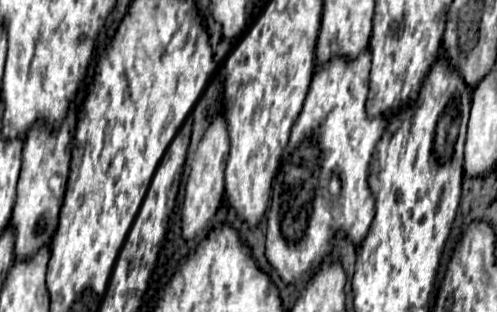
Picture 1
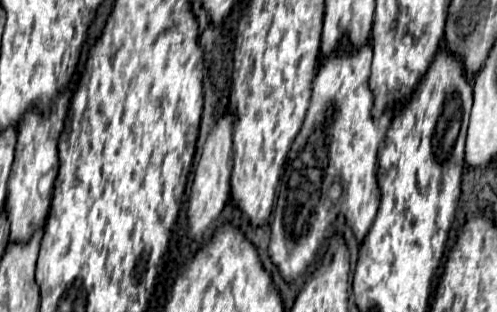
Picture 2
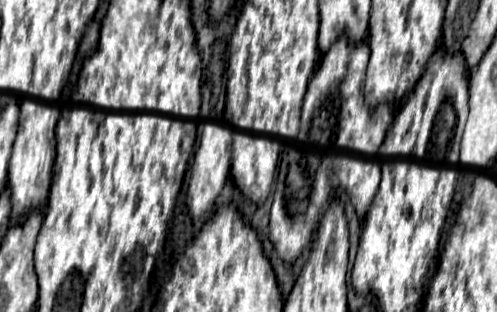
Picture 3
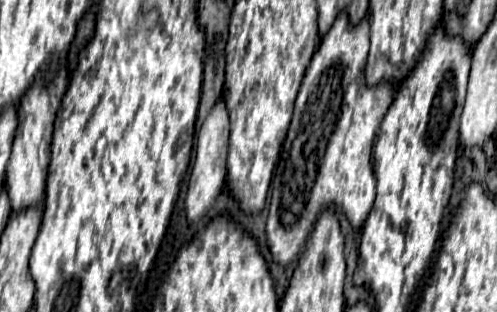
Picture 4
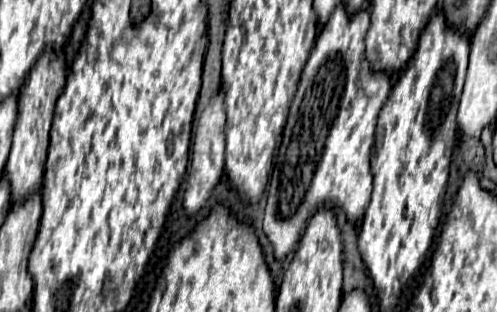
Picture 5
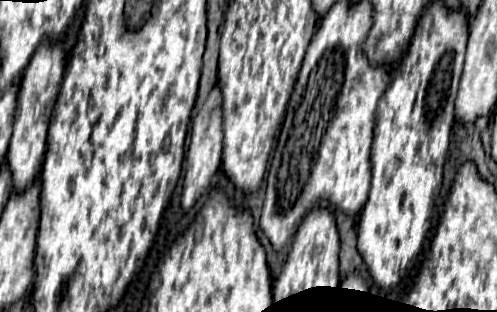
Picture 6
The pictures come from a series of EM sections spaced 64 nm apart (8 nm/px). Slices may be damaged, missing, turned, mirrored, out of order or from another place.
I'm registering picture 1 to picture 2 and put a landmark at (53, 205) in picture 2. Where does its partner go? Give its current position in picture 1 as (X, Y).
(60, 209)

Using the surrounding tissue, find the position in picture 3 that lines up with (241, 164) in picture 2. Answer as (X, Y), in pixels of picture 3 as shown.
(244, 147)

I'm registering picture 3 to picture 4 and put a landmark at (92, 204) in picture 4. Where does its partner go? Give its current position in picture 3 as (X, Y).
(93, 195)

